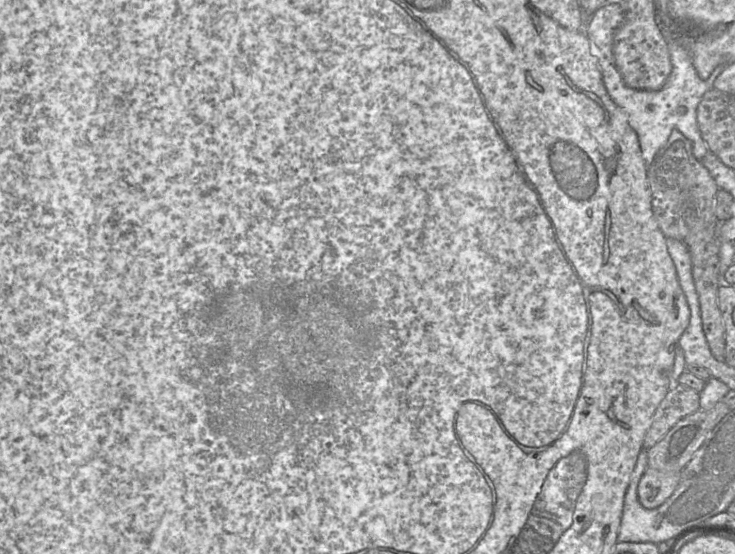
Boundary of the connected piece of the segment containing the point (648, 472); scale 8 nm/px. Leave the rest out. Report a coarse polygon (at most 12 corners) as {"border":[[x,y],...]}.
{"border":[[647,467],[638,484],[643,507],[654,509],[674,492],[681,472]]}

